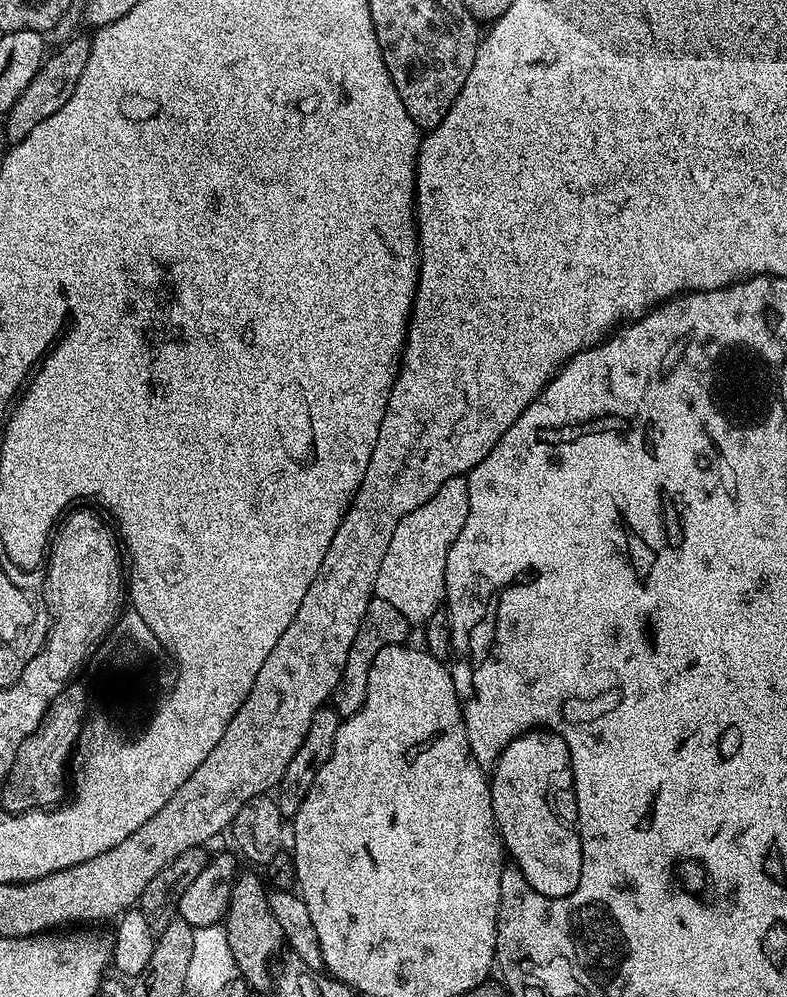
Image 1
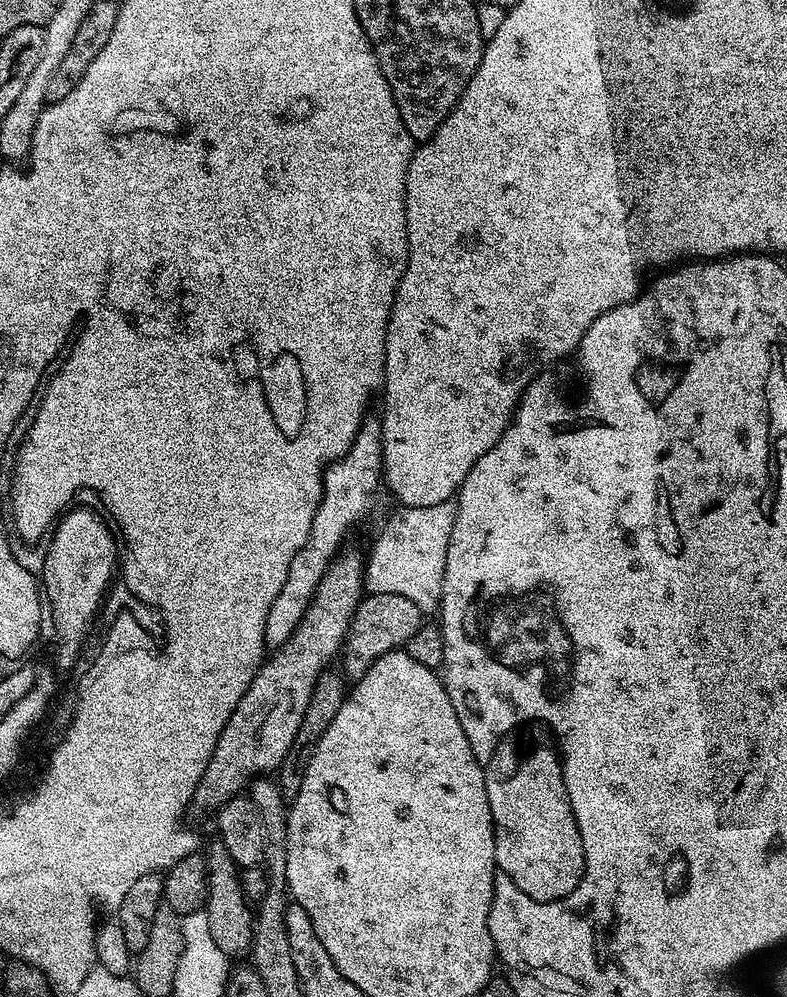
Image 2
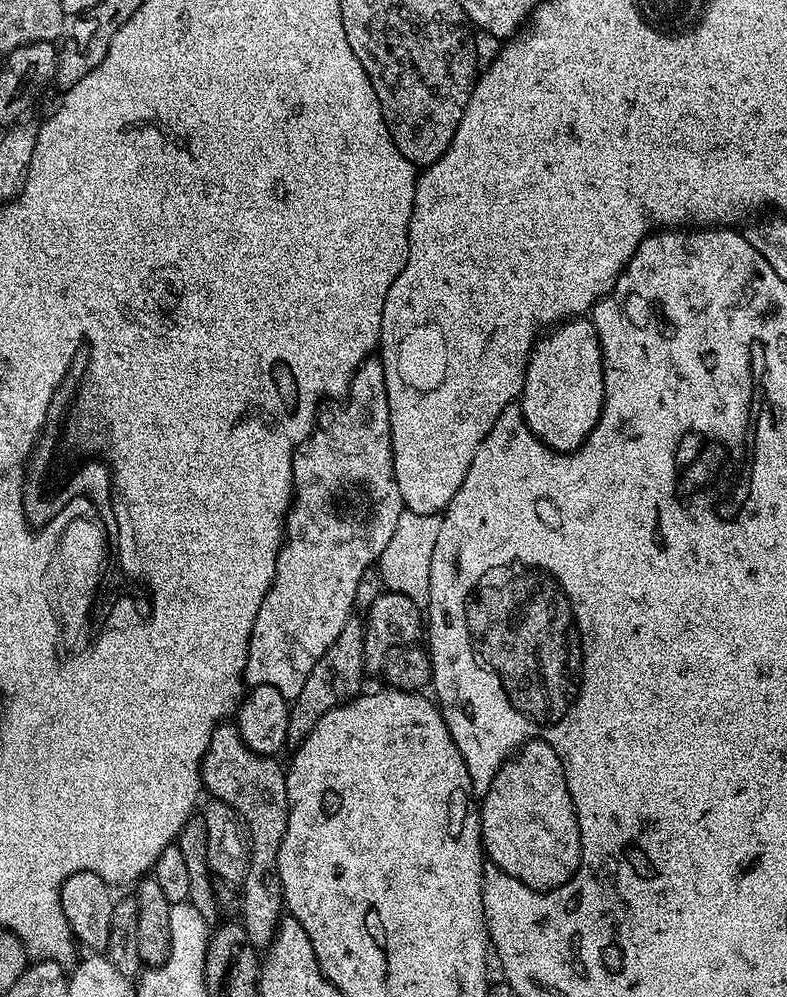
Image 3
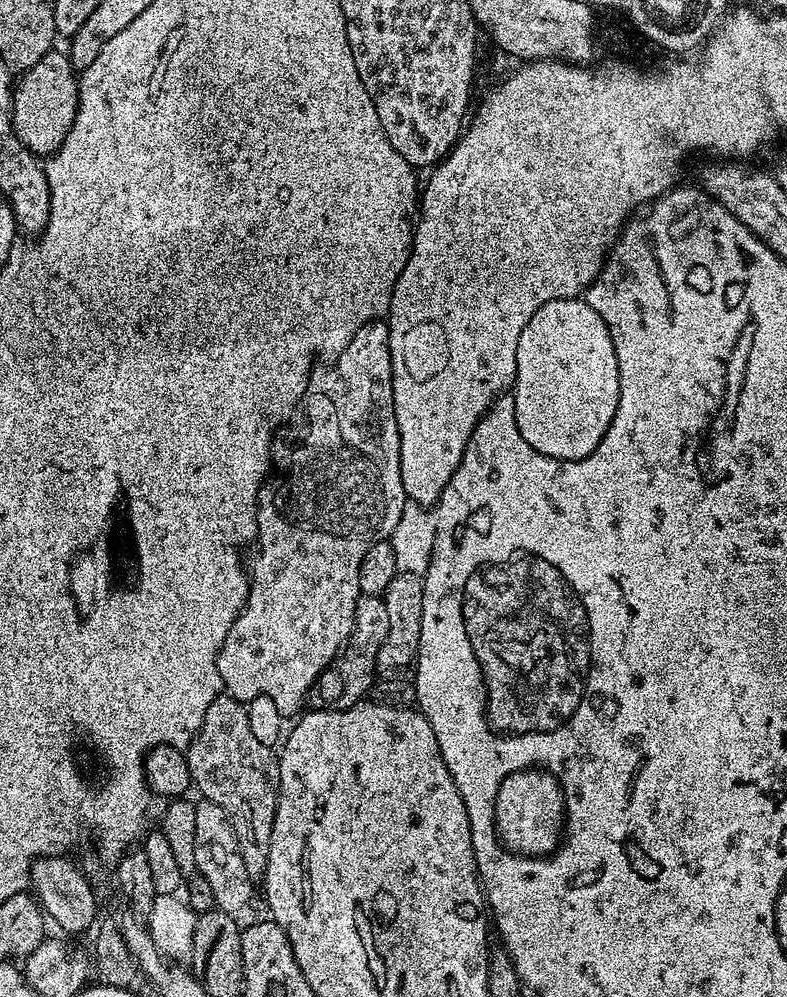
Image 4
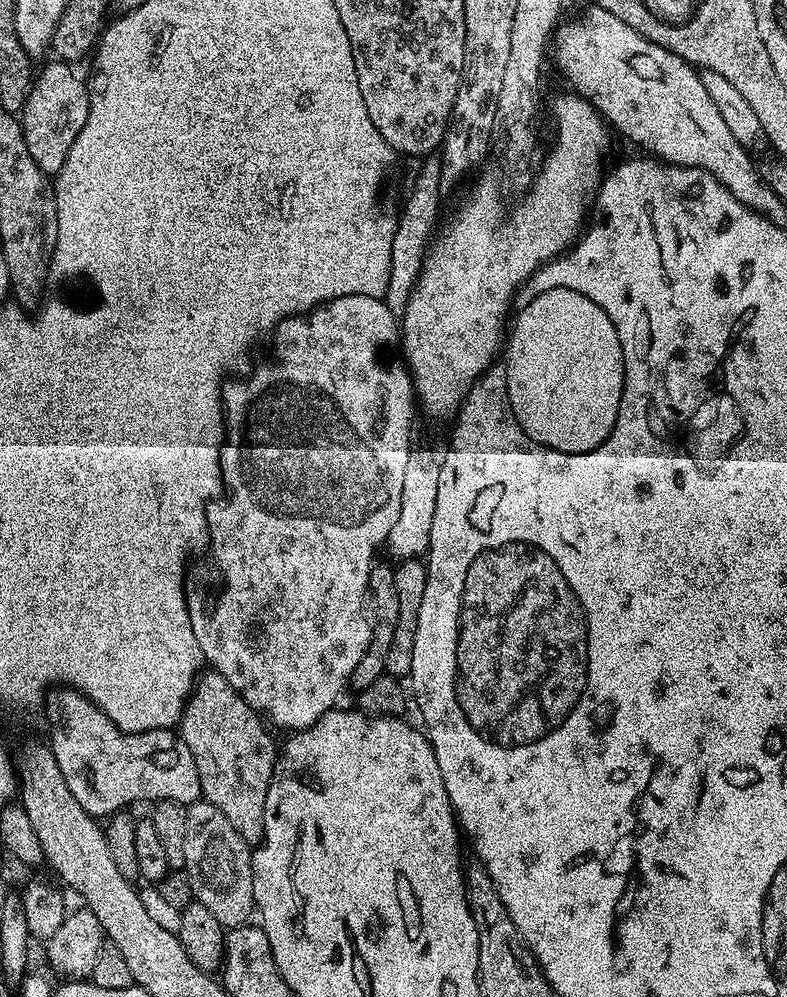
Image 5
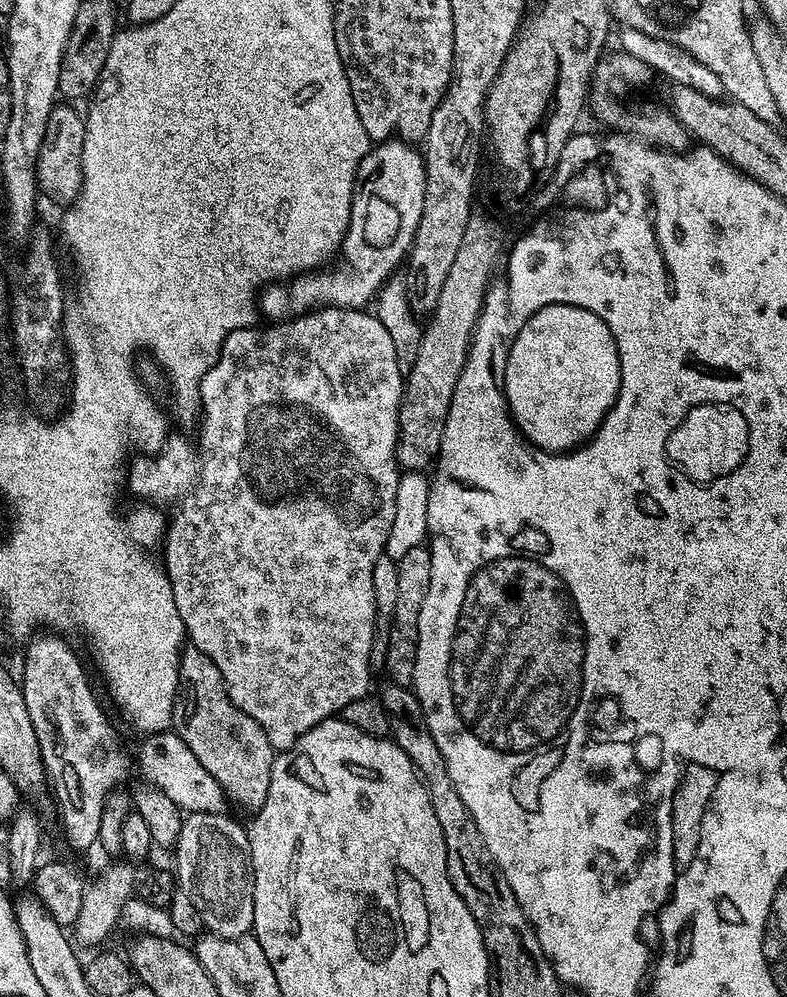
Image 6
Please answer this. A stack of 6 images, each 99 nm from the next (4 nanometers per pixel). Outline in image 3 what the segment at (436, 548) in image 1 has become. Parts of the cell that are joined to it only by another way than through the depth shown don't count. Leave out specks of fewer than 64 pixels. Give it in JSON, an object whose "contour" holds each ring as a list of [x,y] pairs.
{"contour":[[[407,510],[400,515],[398,526],[394,526],[394,534],[390,542],[386,542],[386,550],[382,550],[378,561],[380,580],[387,591],[406,594],[418,605],[423,605],[427,601],[432,589],[434,542],[438,542],[439,533],[439,515]]]}

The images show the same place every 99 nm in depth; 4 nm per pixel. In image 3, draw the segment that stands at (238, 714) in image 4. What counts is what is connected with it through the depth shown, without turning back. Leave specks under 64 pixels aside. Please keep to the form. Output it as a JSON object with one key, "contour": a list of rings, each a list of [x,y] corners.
{"contour":[[[225,722],[214,730],[210,746],[206,746],[206,754],[200,763],[200,779],[207,795],[230,805],[246,829],[250,859],[243,877],[244,901],[240,904],[239,919],[248,940],[257,950],[267,949],[286,908],[284,885],[280,883],[280,873],[276,871],[276,859],[288,833],[288,778],[285,765],[280,765],[278,761],[250,750],[239,727]]]}

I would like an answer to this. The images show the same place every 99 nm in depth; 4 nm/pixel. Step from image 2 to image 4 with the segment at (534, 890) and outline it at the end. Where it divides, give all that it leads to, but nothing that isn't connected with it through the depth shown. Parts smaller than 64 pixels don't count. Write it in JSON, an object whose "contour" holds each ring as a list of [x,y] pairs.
{"contour":[[[536,766],[523,768],[521,772],[512,772],[502,782],[502,786],[496,789],[496,831],[504,847],[510,852],[516,852],[519,856],[527,856],[529,858],[543,858],[552,855],[559,849],[562,843],[562,837],[566,831],[566,805],[564,802],[564,787],[560,785],[560,781],[556,779],[553,773],[547,770],[541,770]]]}

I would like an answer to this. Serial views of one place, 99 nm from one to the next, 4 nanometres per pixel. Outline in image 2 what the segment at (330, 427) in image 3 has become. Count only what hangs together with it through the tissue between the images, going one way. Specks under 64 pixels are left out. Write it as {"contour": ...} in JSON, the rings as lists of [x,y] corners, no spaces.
{"contour":[[[365,419],[360,433],[354,438],[350,450],[340,460],[334,460],[324,469],[324,496],[320,500],[318,510],[312,523],[312,539],[308,546],[294,554],[294,562],[290,562],[288,581],[282,586],[270,614],[266,616],[264,643],[268,646],[279,646],[292,637],[292,631],[299,626],[306,614],[316,587],[326,574],[326,570],[345,547],[344,539],[355,524],[364,520],[364,515],[376,504],[376,495],[382,492],[382,469],[384,467],[384,451],[380,445],[380,426],[375,419]]]}

